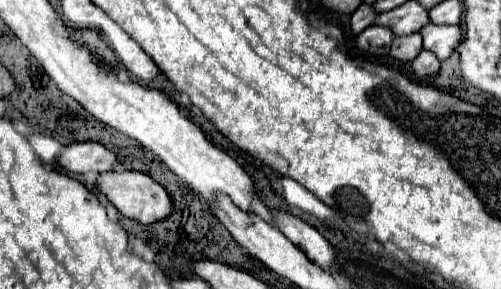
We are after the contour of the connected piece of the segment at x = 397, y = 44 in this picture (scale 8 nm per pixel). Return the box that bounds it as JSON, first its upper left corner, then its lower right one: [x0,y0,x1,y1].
[391,33,423,61]

